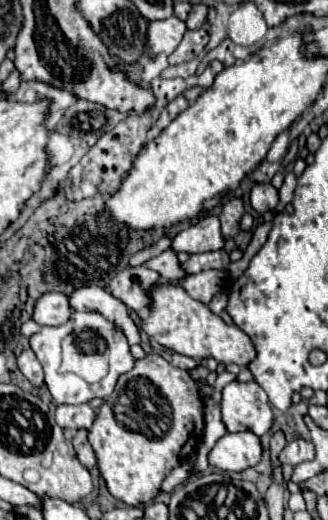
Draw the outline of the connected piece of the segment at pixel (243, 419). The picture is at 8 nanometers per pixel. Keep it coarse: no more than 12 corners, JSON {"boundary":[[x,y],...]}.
{"boundary":[[255,381],[225,385],[229,433],[273,427],[269,397]]}

